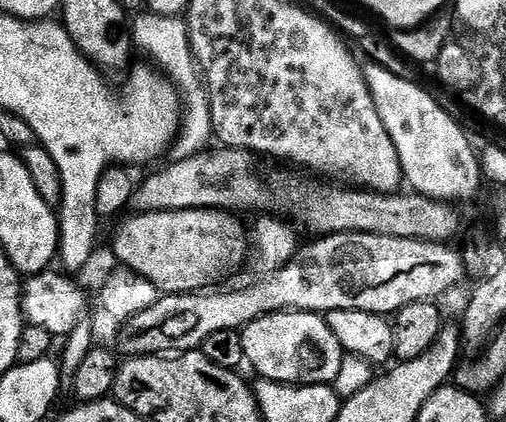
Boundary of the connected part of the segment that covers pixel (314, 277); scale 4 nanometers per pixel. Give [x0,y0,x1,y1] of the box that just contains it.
[117,232,464,357]

